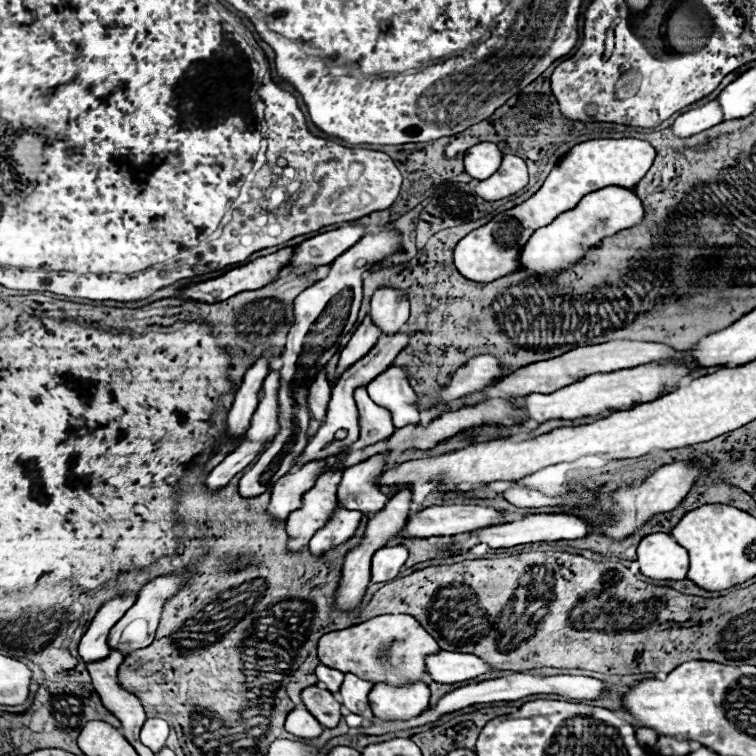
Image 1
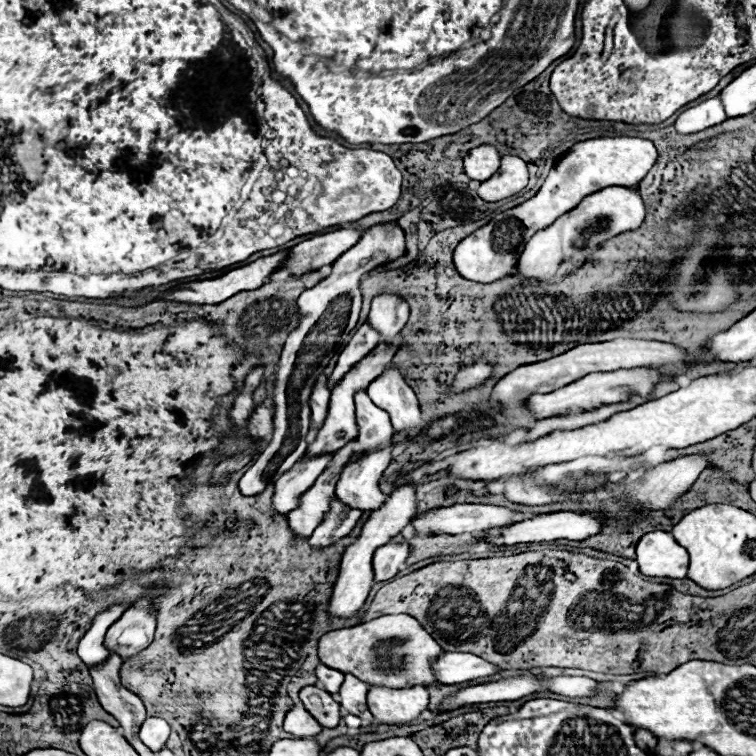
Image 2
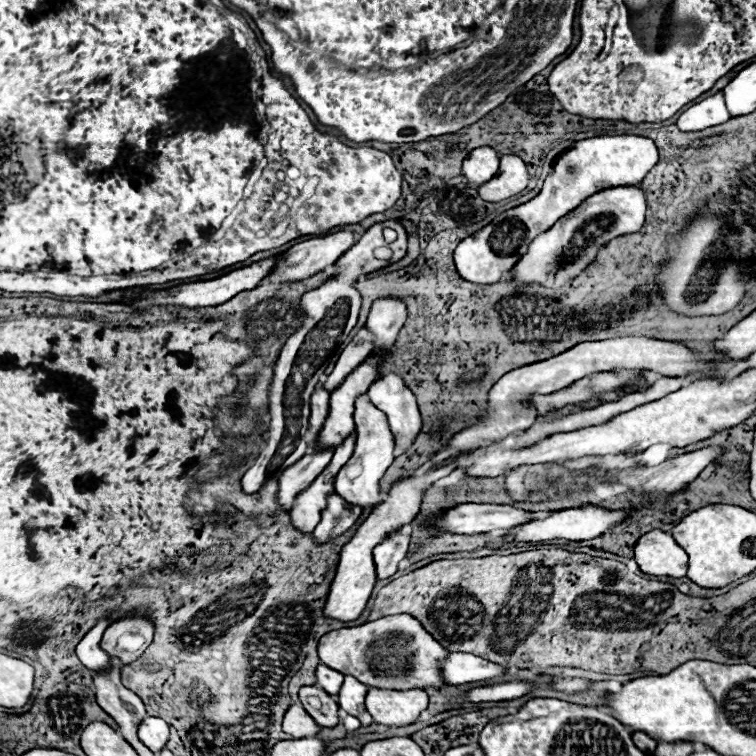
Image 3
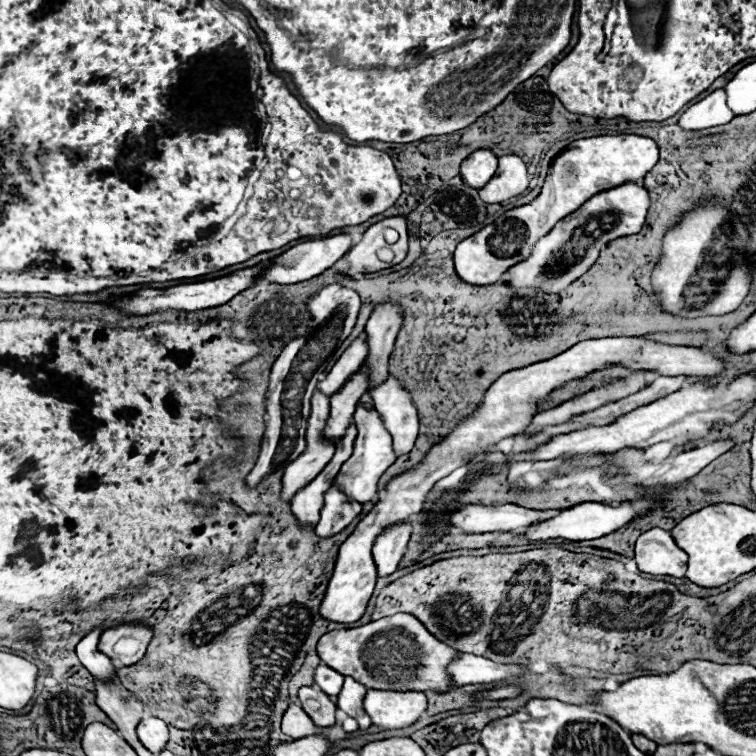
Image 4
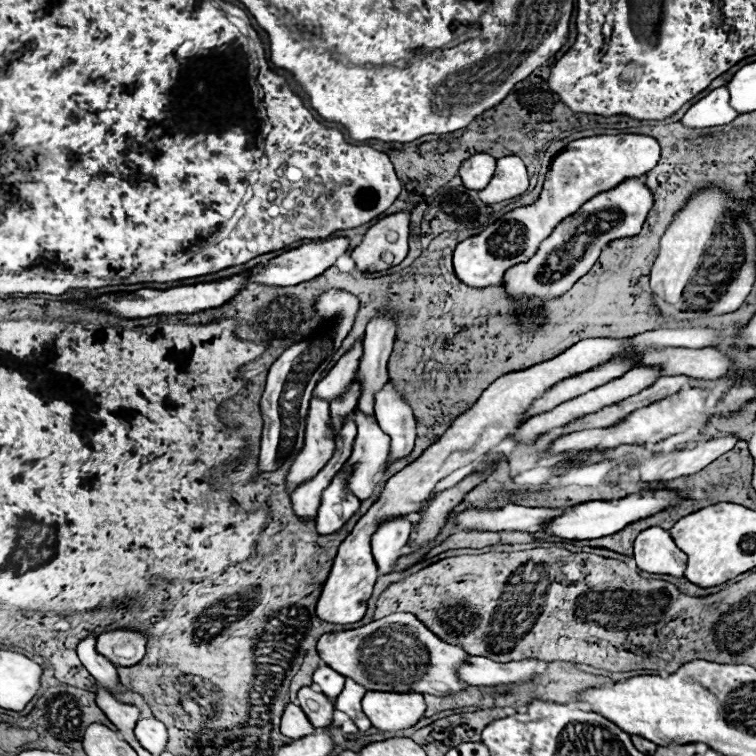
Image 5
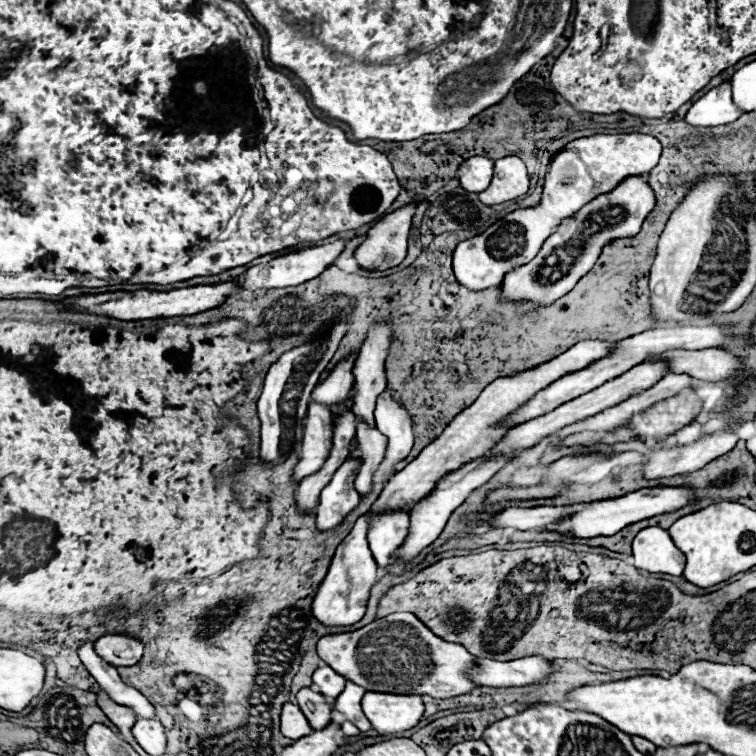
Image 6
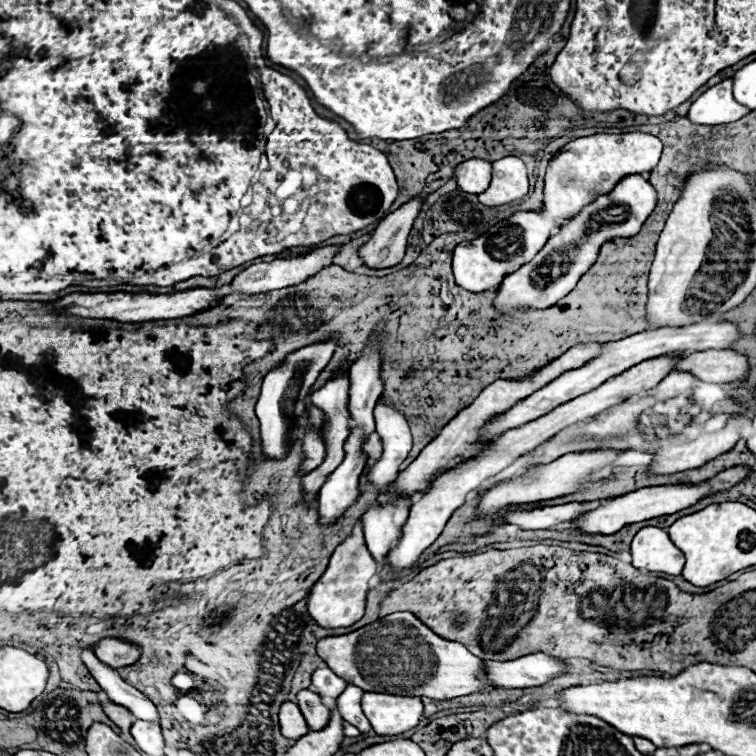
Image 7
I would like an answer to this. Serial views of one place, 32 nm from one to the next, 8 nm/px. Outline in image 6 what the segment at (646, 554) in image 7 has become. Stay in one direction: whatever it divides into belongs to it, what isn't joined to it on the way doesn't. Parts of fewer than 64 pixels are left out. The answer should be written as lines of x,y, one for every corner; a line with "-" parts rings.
658,526
642,528
632,542
634,566
648,572
682,576
686,556
674,546
668,530

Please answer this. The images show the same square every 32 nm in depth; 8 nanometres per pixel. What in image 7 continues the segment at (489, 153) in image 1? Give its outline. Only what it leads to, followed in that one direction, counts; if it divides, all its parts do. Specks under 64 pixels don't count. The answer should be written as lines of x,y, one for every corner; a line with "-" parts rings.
466,160
456,168
454,180
462,192
480,194
490,186
490,172
492,166
488,160

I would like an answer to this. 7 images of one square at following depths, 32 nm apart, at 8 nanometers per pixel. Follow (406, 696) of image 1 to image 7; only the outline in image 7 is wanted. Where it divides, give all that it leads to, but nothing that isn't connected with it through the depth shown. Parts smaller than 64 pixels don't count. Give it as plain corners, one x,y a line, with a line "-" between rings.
364,692
362,710
378,736
394,736
418,726
424,706
420,698

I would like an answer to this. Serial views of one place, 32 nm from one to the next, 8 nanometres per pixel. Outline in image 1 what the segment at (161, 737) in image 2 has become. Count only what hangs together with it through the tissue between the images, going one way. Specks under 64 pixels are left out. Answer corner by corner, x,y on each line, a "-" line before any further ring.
148,718
142,726
140,732
140,742
148,748
152,748
152,752
160,752
160,748
164,748
166,738
170,734
170,726
166,724
166,720
162,718

